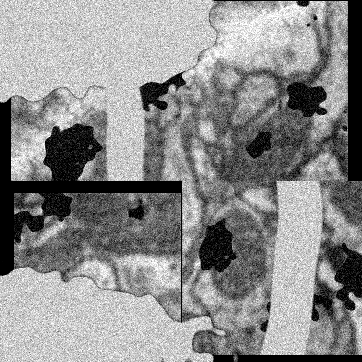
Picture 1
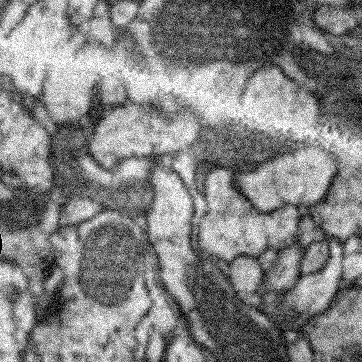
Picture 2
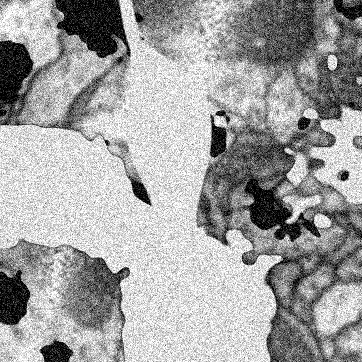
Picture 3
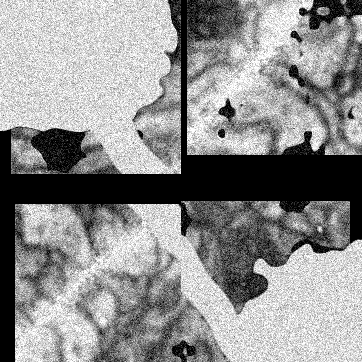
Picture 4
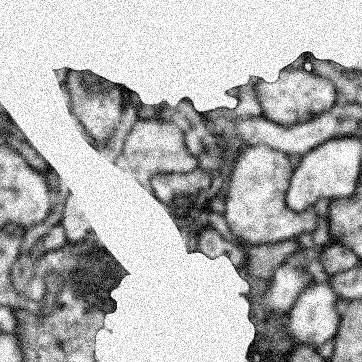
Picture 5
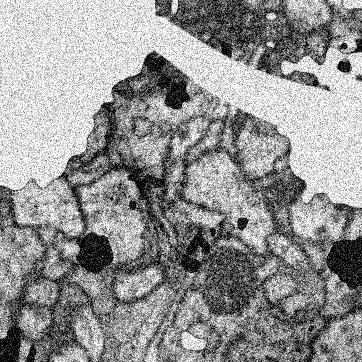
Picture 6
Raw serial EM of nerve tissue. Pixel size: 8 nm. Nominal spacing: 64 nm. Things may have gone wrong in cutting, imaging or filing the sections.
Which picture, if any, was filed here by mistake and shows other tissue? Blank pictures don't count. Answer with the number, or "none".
none

